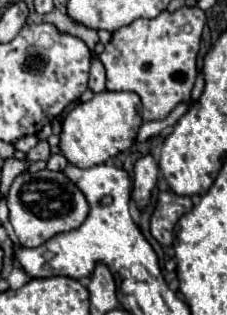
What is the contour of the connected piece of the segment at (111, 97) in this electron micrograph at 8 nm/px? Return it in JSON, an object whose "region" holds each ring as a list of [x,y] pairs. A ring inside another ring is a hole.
{"region":[[[102,91],[92,101],[78,103],[66,119],[62,119],[60,131],[60,153],[76,167],[94,167],[106,163],[122,151],[128,151],[142,125],[140,97],[126,91]]]}

